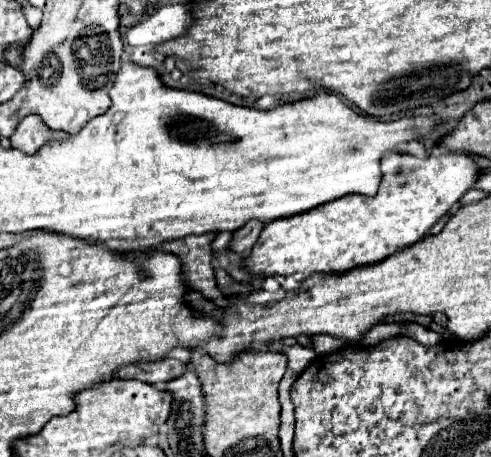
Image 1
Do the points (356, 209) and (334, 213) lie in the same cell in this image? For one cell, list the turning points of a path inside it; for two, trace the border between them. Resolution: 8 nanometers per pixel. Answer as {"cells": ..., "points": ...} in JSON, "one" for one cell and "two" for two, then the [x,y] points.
{"cells":"one","points":[[345,208]]}

